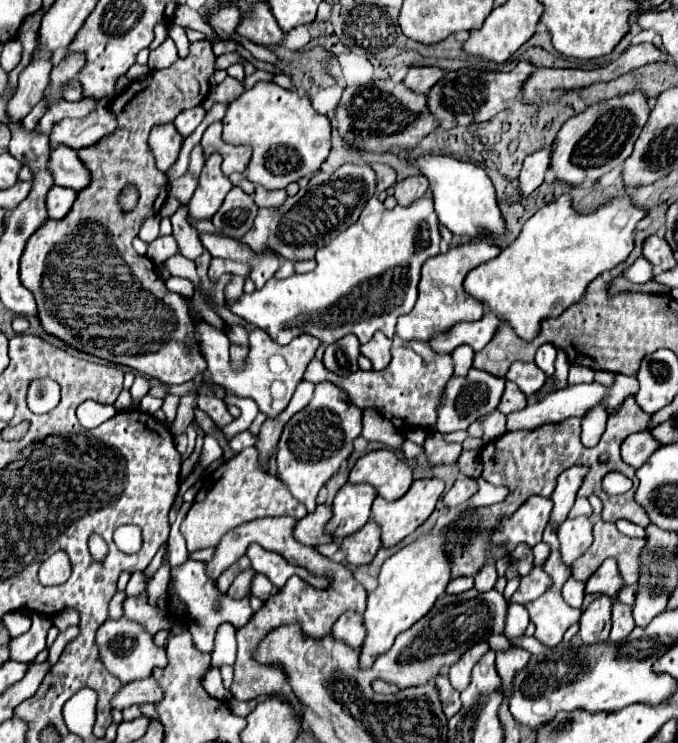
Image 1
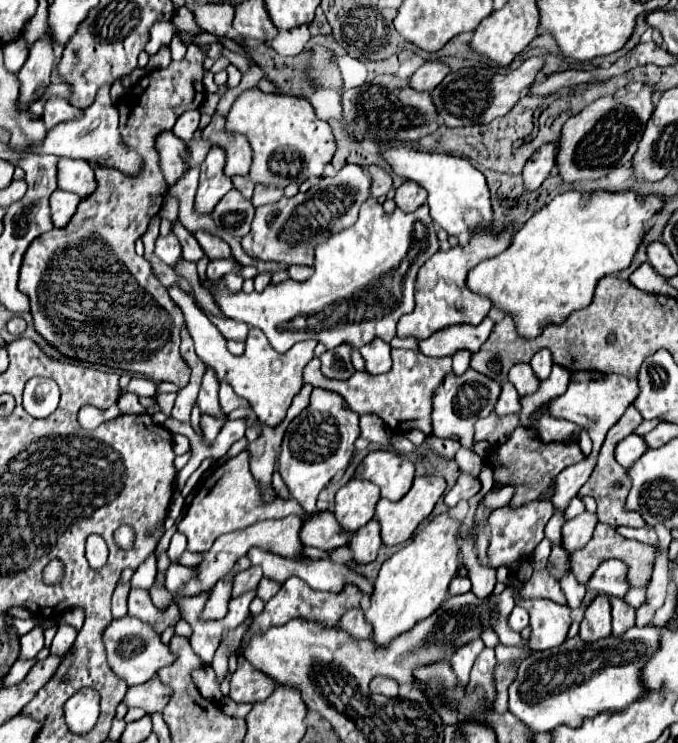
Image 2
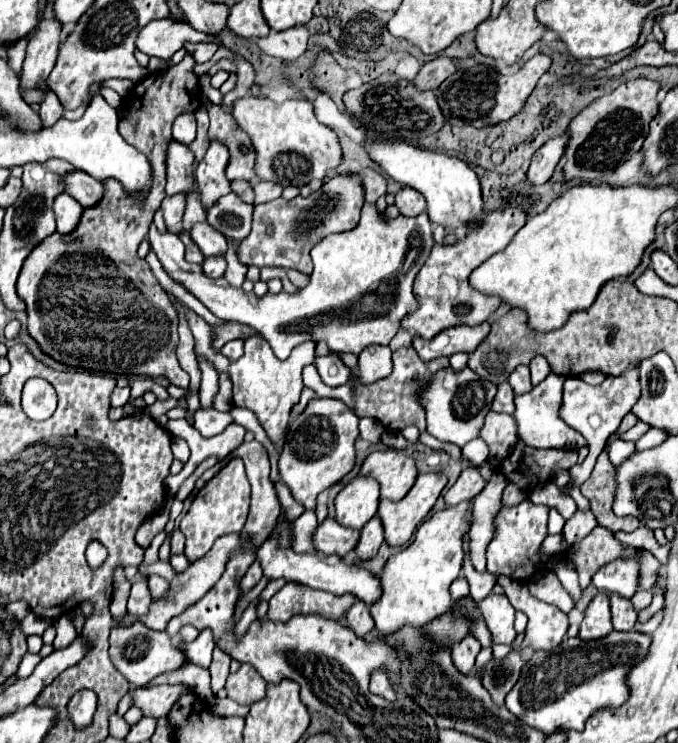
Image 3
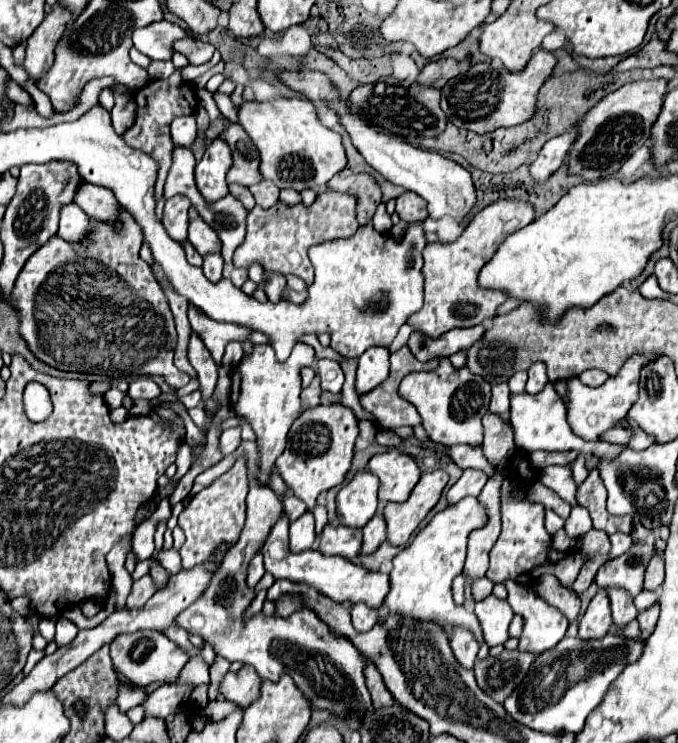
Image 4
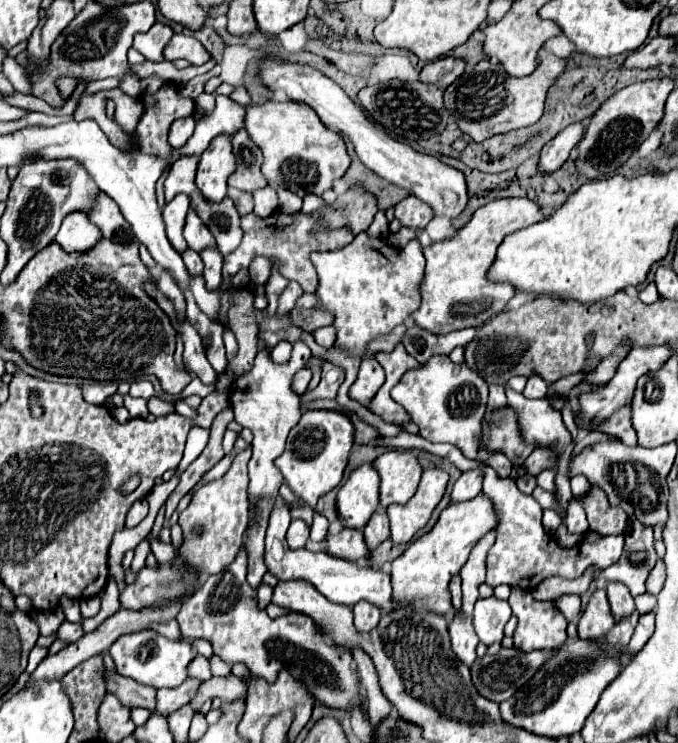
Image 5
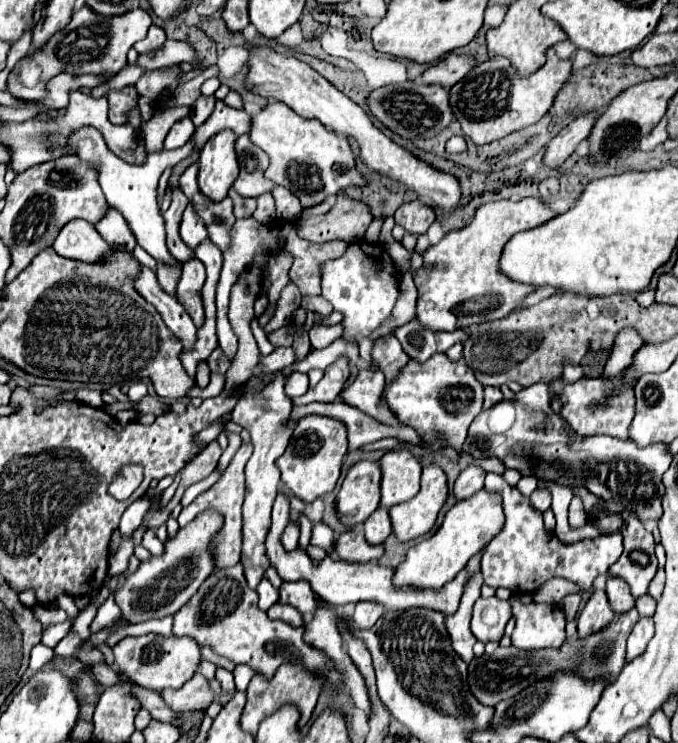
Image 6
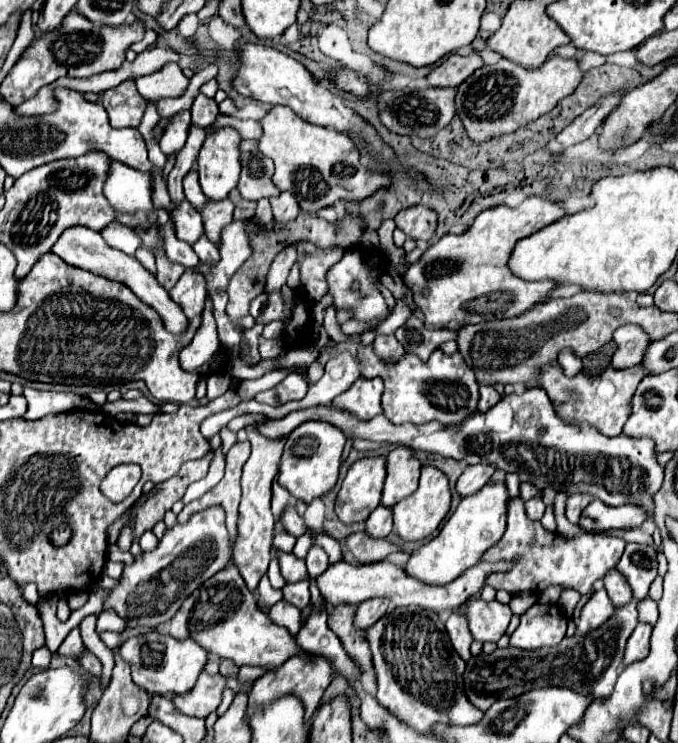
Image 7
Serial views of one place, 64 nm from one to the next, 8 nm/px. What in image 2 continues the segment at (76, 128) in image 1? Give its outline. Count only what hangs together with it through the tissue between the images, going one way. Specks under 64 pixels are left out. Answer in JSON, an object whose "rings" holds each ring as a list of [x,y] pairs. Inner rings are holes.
{"rings":[[[108,84],[96,92],[96,100],[92,106],[86,108],[84,116],[78,120],[66,120],[56,124],[46,132],[46,138],[42,140],[40,146],[30,146],[28,152],[34,154],[54,154],[54,156],[64,156],[64,158],[76,158],[76,160],[86,160],[92,168],[114,168],[126,176],[138,176],[140,168],[144,166],[144,160],[138,156],[136,150],[128,148],[122,142],[122,136],[118,132],[118,110],[110,100],[108,94]]]}

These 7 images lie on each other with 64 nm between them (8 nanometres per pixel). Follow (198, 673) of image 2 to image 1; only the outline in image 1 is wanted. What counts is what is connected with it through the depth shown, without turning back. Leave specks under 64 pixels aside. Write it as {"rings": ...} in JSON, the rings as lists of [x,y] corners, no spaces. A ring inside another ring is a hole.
{"rings":[[[208,668],[202,676],[202,686],[204,690],[216,698],[216,700],[226,700],[230,696],[230,692],[222,686],[222,678],[220,678],[220,670],[218,668]]]}

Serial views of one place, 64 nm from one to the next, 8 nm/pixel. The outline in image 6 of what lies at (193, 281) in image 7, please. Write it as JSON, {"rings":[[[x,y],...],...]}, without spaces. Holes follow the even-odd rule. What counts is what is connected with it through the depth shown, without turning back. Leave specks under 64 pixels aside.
{"rings":[[[198,258],[186,262],[182,266],[182,278],[176,286],[176,298],[184,304],[186,312],[192,316],[196,328],[204,324],[204,310],[202,310],[202,286],[206,280],[206,270]]]}

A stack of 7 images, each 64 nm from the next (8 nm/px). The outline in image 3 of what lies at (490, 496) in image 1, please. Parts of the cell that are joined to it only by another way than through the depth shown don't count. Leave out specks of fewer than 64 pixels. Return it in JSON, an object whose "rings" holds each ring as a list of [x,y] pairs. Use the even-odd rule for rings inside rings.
{"rings":[[[509,483],[502,496],[503,506],[515,506],[527,498],[526,493],[513,483]]]}

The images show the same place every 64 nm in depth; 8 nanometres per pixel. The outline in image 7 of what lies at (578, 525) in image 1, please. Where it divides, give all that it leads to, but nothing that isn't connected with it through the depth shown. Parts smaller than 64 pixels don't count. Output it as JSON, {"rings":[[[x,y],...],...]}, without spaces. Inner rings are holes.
{"rings":[[[572,494],[566,502],[566,518],[576,524],[578,518],[580,518],[580,512],[582,512],[582,506],[584,504],[590,504],[594,498],[588,496],[588,494]]]}

